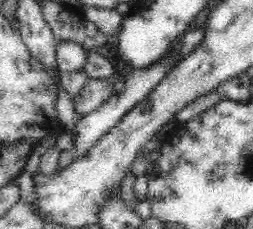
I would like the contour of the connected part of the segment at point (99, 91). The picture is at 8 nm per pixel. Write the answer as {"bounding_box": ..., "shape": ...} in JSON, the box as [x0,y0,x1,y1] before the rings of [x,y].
{"bounding_box":[71,79,115,117],"shape":[[[89,79],[88,83],[71,98],[75,117],[84,117],[91,111],[98,109],[115,93],[113,83],[101,80],[92,81]]]}

